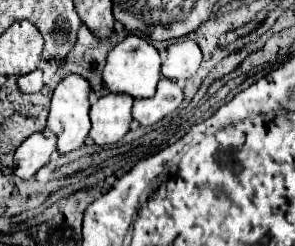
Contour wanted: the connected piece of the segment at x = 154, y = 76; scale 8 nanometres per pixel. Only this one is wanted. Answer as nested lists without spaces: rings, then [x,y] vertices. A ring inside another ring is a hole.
[[[128,35],[120,41],[108,55],[106,67],[102,73],[102,81],[112,93],[128,93],[134,99],[138,97],[152,97],[156,93],[156,85],[160,81],[160,65],[162,57],[158,49],[142,35]]]

